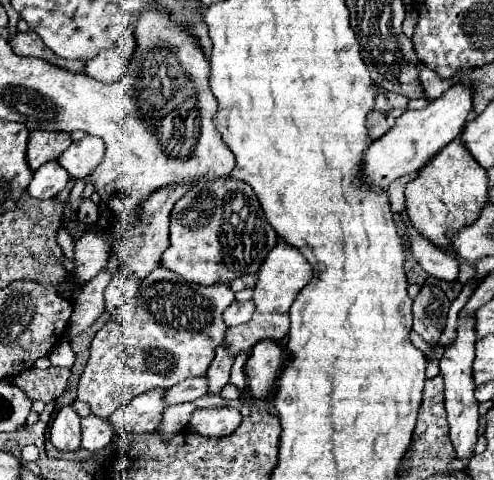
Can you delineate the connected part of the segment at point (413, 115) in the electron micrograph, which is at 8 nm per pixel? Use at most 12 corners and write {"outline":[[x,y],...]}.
{"outline":[[471,81],[405,111],[365,151],[365,181],[389,187],[463,131]]}

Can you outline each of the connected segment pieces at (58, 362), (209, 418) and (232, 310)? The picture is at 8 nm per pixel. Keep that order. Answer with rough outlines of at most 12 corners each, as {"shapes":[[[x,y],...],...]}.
{"shapes":[[[63,341],[51,351],[49,359],[55,367],[75,363],[75,353],[69,341]],[[229,407],[195,409],[187,429],[225,437],[239,429],[241,413]],[[233,301],[223,311],[227,327],[247,323],[253,315],[251,301]]]}

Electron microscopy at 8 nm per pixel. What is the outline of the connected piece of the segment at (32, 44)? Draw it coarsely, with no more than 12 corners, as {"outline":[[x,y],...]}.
{"outline":[[17,31],[9,39],[13,53],[39,57],[61,69],[81,73],[85,65],[55,53],[35,35]]}

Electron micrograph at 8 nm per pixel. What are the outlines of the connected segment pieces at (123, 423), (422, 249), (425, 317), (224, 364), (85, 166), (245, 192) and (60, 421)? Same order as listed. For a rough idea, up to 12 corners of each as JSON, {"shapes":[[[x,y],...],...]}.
{"shapes":[[[147,391],[107,421],[113,435],[151,433],[165,407],[163,391]],[[419,231],[411,253],[435,279],[457,281],[459,261],[431,245]],[[423,285],[413,303],[413,331],[437,345],[451,301]],[[219,345],[207,371],[207,393],[219,393],[229,383],[235,359]],[[99,137],[71,143],[57,161],[83,179],[103,161]],[[237,179],[171,211],[163,267],[199,285],[257,273],[277,235]],[[65,405],[53,419],[51,443],[81,449],[81,417]]]}

